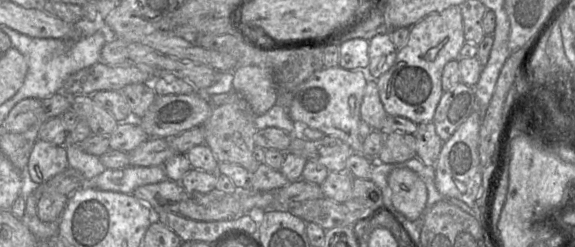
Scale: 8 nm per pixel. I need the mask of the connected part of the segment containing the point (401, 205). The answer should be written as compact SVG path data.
M394 169L388 176L391 201L395 210L410 221L418 219L427 202L427 189L411 169Z

